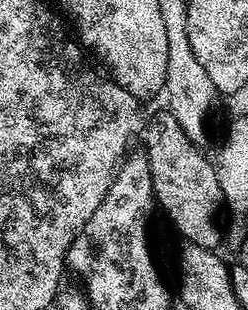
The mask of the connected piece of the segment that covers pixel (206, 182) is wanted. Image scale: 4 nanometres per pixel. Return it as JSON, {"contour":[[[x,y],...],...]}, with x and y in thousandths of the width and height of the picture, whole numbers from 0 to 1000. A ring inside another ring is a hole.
{"contour":[[[653,358],[581,403],[597,513],[597,552],[613,552],[613,603],[633,671],[702,723],[738,781],[875,806],[895,777],[895,739],[879,729],[879,684],[899,684],[895,606],[859,516],[815,497],[786,455],[742,435],[742,410],[710,397],[710,371]]]}

